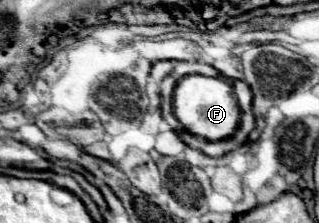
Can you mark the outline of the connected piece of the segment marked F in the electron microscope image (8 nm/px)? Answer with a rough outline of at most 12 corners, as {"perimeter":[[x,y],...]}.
{"perimeter":[[204,75],[176,83],[172,107],[186,131],[230,137],[240,107],[226,81]]}

